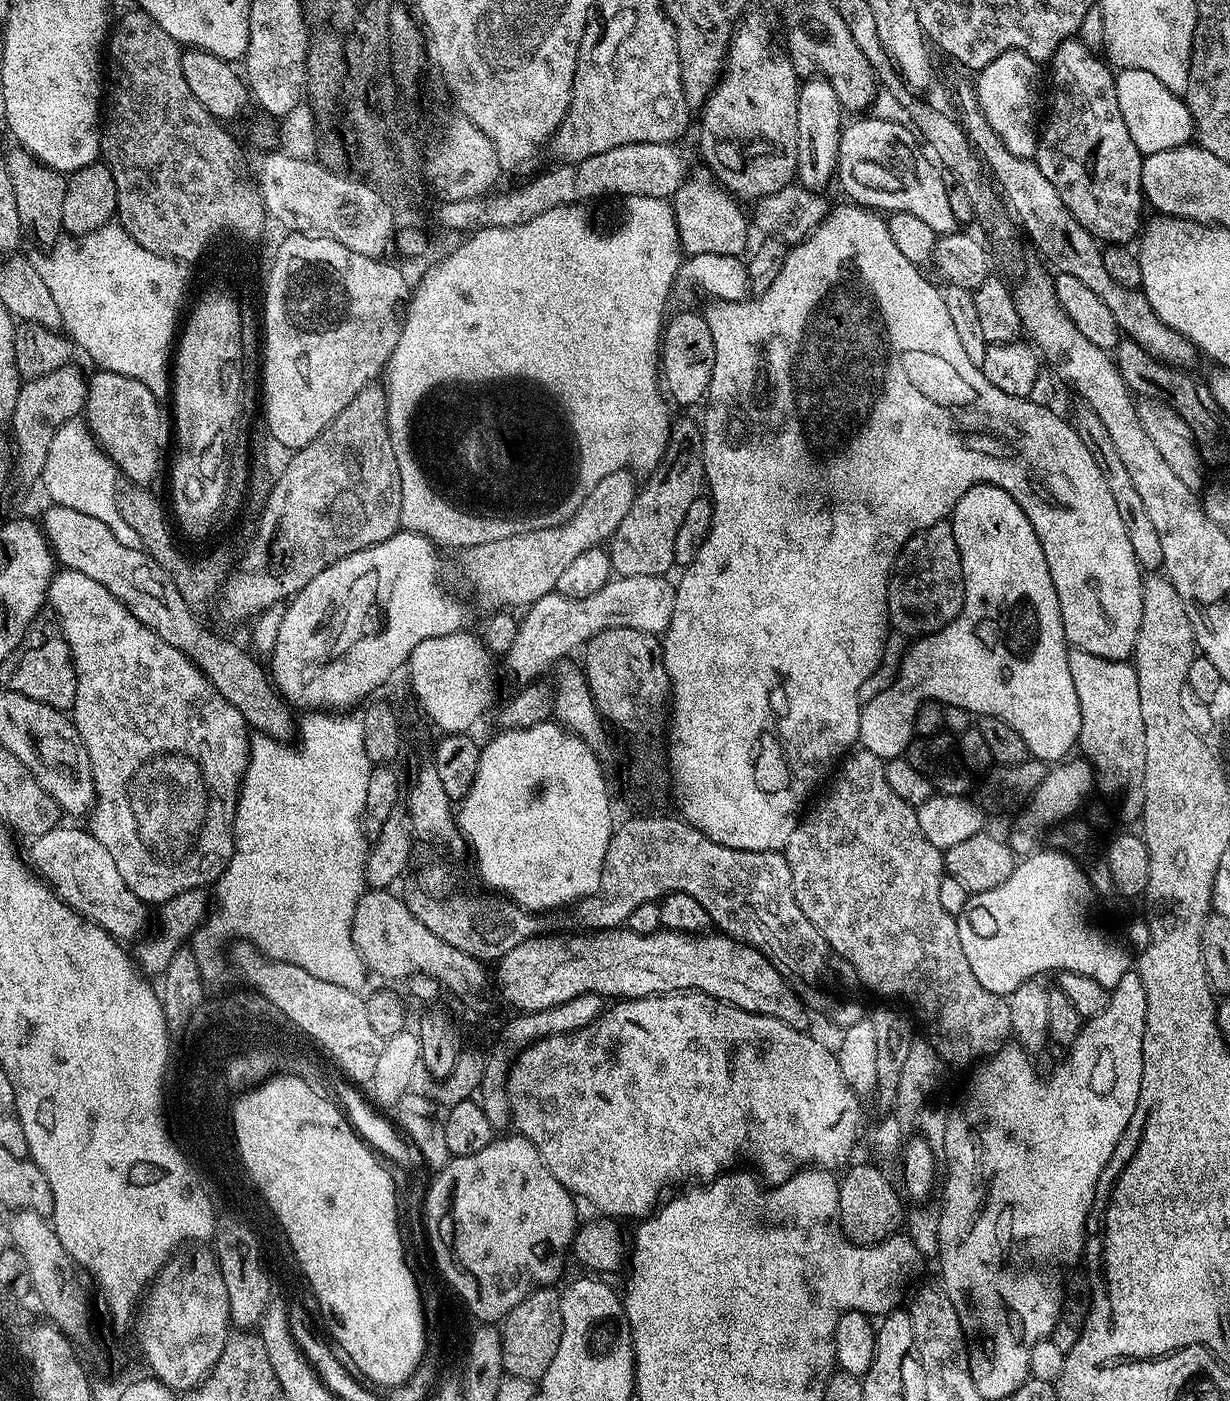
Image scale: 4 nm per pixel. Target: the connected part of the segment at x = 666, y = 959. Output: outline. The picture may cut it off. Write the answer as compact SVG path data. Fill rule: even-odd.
M627 926L619 928L606 928L603 930L592 930L587 933L589 936L548 936L549 934L541 934L530 938L526 942L521 942L519 946L514 946L514 950L510 950L510 954L506 954L499 960L494 968L494 984L500 987L500 996L509 1004L510 1007L516 1008L517 1013L538 1012L540 1010L550 1010L550 1006L558 1006L562 1002L570 1002L570 998L578 998L578 994L586 994L593 992L605 998L639 998L641 996L650 996L653 994L663 994L666 992L704 992L708 996L713 996L719 1000L724 1000L728 1004L738 1006L747 1012L753 1012L759 1016L769 1016L770 1018L778 1018L778 1022L782 1022L791 1028L807 1029L808 1012L800 995L793 990L791 984L784 979L784 975L779 972L776 967L771 964L765 956L757 948L752 948L748 944L742 943L741 940L735 940L733 936L725 936L723 934L693 934L690 932L670 932L661 930L659 932L651 932L650 934L638 934L632 932Z

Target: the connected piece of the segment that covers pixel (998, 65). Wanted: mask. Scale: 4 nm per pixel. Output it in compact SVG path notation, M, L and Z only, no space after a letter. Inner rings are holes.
M1003 52L975 73L976 97L983 112L990 114L998 138L1010 150L1027 160L1036 154L1038 120L1036 124L1036 68L1037 61L1031 60L1024 52Z

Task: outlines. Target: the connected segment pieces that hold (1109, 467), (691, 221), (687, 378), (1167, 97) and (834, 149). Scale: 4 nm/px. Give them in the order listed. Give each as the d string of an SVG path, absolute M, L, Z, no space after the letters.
M1088 403L1078 404L1072 416L1070 415L1074 434L1078 434L1078 438L1082 438L1083 444L1086 445L1086 450L1094 454L1094 462L1098 462L1098 470L1102 470L1102 478L1106 478L1106 487L1110 489L1110 494L1114 498L1114 507L1126 526L1126 538L1130 538L1134 546L1137 562L1141 566L1148 567L1149 564L1152 570L1159 569L1162 564L1162 542L1158 542L1158 529L1154 526L1150 514L1146 514L1146 505L1142 503L1142 498L1138 495L1138 490L1133 480L1130 479L1129 472L1126 471L1126 465L1122 463L1122 458L1118 455L1118 450L1106 430L1106 425L1102 423L1102 418L1098 418L1098 414Z
M688 174L670 197L680 247L691 255L720 254L739 257L749 247L749 217L744 217L743 210L736 205L737 197L717 183L711 175L708 176Z
M680 312L676 317L669 319L664 325L662 339L660 341L660 371L662 373L662 384L667 395L673 401L680 404L692 404L695 400L705 399L710 386L710 374L714 374L714 338L712 331L703 315L697 312Z
M1121 68L1115 73L1118 90L1118 110L1122 110L1122 119L1126 121L1126 130L1134 138L1134 146L1142 154L1170 150L1193 139L1192 115L1177 93L1170 91L1154 74L1147 70Z
M808 78L801 83L798 94L798 158L796 159L796 180L804 188L824 190L828 183L833 183L836 175L836 159L838 158L838 142L840 141L840 129L844 127L846 120L842 115L842 109L838 102L838 94L834 94L834 86L823 78Z

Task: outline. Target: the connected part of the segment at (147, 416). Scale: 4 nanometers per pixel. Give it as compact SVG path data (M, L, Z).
M96 372L88 380L84 416L97 443L138 484L148 484L172 442L172 422L143 379L120 372Z

